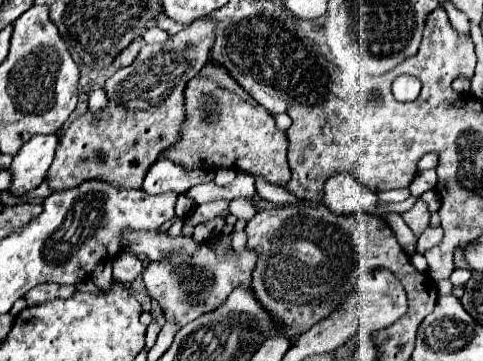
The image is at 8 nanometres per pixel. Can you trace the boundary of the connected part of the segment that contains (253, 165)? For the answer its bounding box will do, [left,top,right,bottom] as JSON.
[163,60,291,188]

